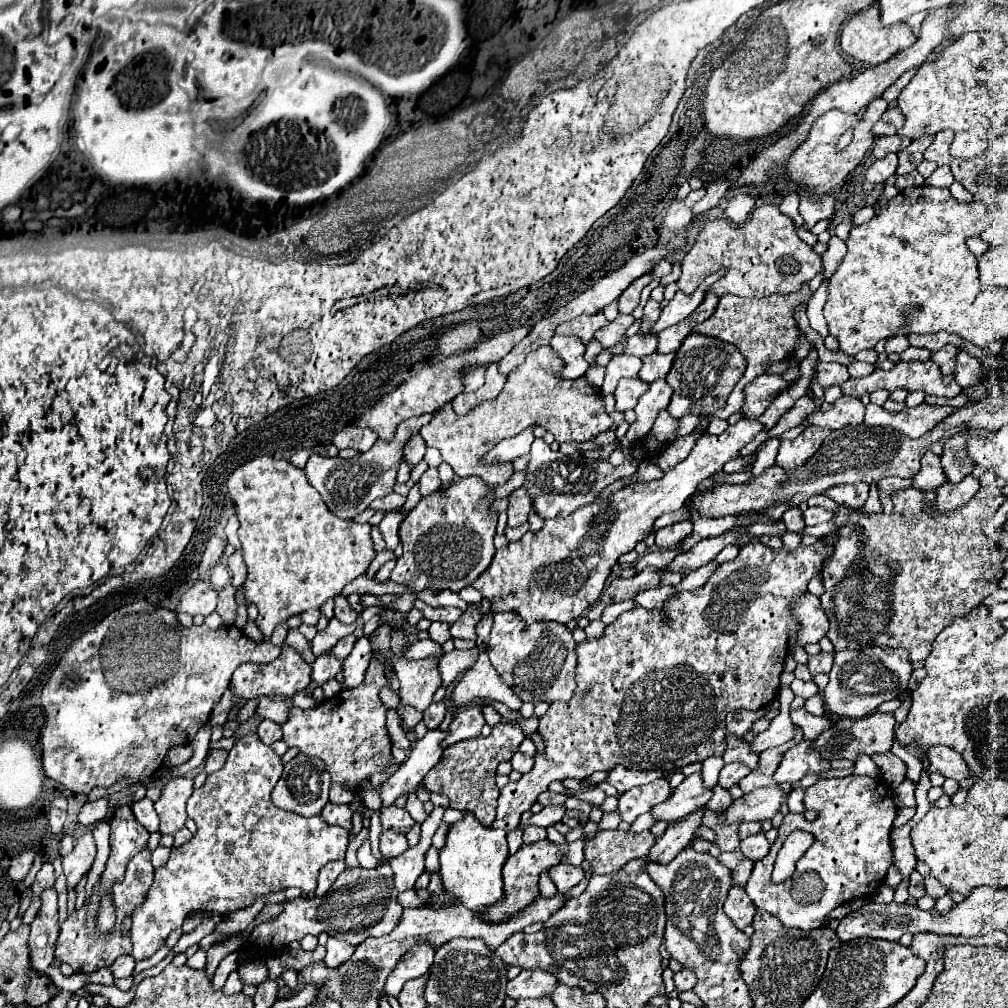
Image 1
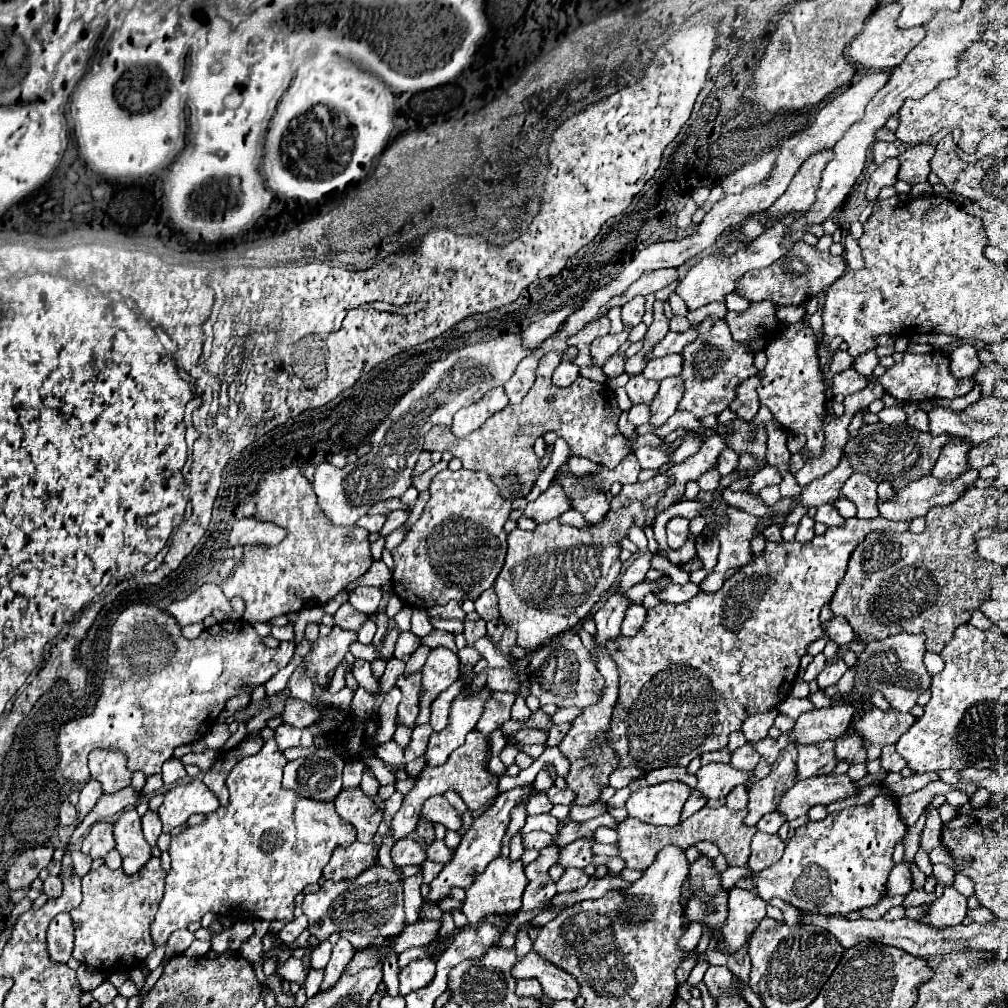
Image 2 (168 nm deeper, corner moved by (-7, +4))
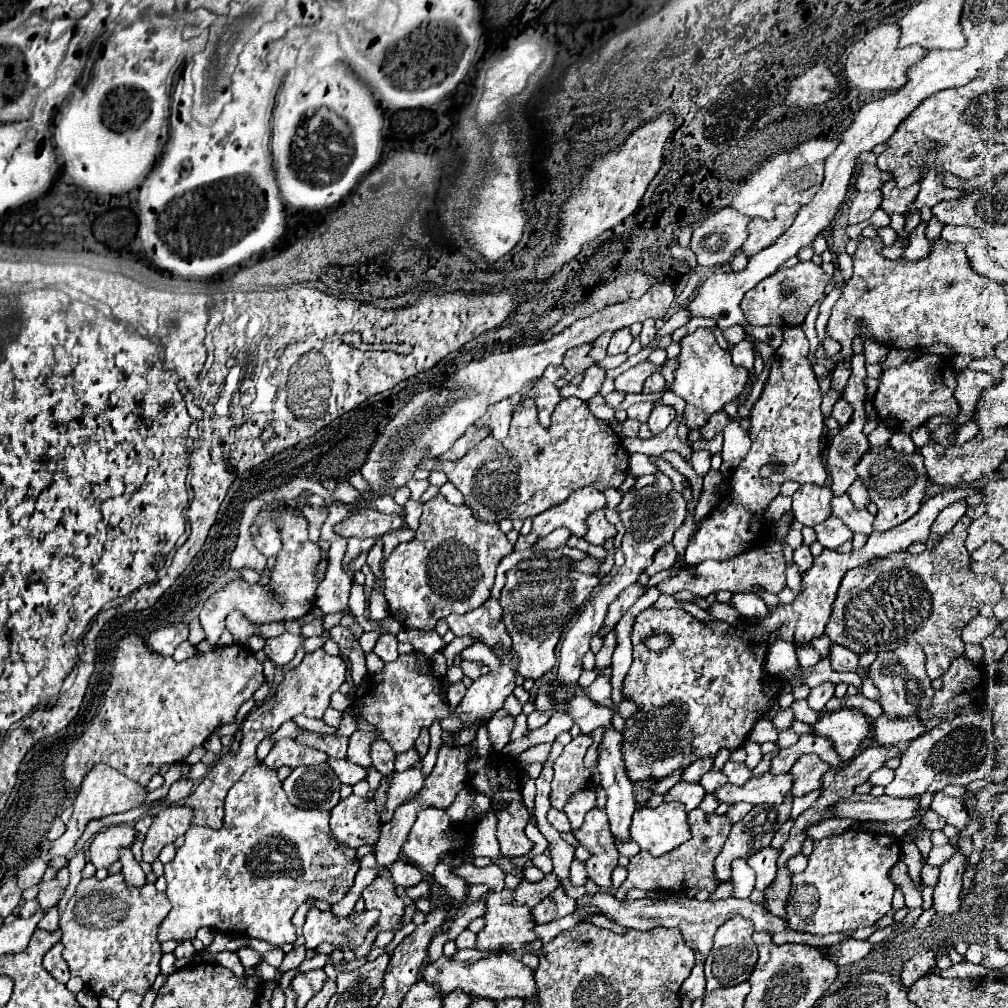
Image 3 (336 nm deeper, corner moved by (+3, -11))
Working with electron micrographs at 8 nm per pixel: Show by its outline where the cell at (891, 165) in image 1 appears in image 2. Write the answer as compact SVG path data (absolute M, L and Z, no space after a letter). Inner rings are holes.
M886 159L872 175L870 175L870 181L868 181L868 187L866 187L866 199L868 201L874 201L880 193L882 187L886 185L894 185L898 181L896 173L898 173L898 161L896 159Z

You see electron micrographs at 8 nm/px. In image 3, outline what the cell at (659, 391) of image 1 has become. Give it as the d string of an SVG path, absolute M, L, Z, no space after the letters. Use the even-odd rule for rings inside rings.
M656 402L654 408L652 408L652 414L650 414L650 418L648 418L648 426L650 426L652 434L654 434L654 436L660 434L660 432L672 422L674 414L676 414L676 412L674 412L672 406L666 406L666 404L662 404L662 402Z

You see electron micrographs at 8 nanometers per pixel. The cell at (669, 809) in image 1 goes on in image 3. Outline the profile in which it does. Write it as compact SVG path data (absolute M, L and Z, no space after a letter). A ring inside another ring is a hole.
M766 772L760 778L750 778L746 786L734 786L724 784L718 786L712 794L718 802L734 804L734 802L750 802L750 804L780 804L784 796L792 788L792 776L790 774L772 774Z

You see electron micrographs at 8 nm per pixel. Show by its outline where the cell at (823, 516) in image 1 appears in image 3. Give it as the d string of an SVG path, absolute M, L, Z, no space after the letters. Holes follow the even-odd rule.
M830 516L822 524L816 524L814 532L818 536L818 542L824 548L832 548L832 550L842 546L846 540L852 540L852 532L844 524L840 524L840 520L836 520L836 516Z

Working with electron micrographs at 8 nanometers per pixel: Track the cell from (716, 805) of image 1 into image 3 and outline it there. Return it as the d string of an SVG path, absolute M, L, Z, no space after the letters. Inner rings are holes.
M738 802L738 804L732 804L732 806L728 808L726 816L730 818L732 824L736 824L736 822L742 820L750 810L752 810L752 804L748 804L748 802Z

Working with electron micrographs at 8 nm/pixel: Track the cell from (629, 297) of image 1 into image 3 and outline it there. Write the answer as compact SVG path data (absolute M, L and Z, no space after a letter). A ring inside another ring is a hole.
M620 328L612 334L612 340L608 344L608 354L620 354L620 352L626 352L628 346L632 344L632 334L630 334L630 328Z

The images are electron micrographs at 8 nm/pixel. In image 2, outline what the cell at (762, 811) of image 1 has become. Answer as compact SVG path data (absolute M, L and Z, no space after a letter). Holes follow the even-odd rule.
M822 775L822 777L810 777L806 781L796 781L796 785L792 789L788 789L778 805L778 811L784 813L788 817L788 821L798 819L800 815L806 815L810 807L814 805L830 805L834 801L840 799L848 799L852 795L858 793L858 787L854 785L854 781L848 775Z

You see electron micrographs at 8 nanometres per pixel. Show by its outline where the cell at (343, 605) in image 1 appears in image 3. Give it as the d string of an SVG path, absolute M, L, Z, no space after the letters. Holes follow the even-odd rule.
M334 626L328 630L328 634L338 644L340 654L350 662L350 672L352 672L354 684L360 686L366 680L366 664L364 664L364 652L362 652L356 636L346 626Z

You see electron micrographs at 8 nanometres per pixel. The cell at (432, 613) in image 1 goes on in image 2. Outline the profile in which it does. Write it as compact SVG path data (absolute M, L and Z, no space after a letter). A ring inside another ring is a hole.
M450 601L444 607L440 607L440 605L432 607L432 609L428 609L428 613L432 617L442 617L442 619L464 619L466 617L466 613L460 609L460 605L456 601Z

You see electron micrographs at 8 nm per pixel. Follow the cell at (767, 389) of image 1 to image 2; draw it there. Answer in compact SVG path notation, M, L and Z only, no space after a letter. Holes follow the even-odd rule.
M752 377L742 381L742 385L738 385L738 393L734 397L734 401L730 403L728 409L732 409L736 413L736 417L748 421L758 413L758 393L756 387L762 383L760 377Z

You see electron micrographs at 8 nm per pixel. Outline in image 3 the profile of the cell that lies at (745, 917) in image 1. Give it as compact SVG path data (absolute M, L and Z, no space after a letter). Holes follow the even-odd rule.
M740 916L726 920L714 934L714 946L706 958L704 974L706 974L706 990L722 988L728 984L740 984L748 980L754 964L756 964L756 946L752 942L752 922Z

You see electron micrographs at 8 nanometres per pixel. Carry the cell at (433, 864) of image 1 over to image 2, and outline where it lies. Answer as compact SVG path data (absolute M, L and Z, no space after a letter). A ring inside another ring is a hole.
M426 861L426 863L422 865L422 879L424 879L424 883L430 883L440 871L442 871L442 865L440 865L440 863Z

